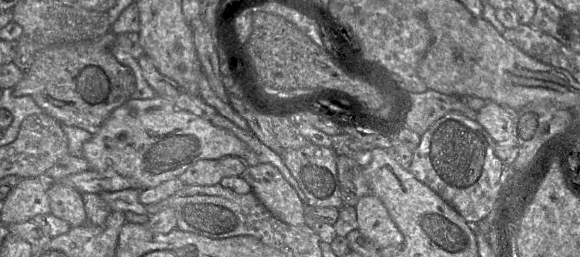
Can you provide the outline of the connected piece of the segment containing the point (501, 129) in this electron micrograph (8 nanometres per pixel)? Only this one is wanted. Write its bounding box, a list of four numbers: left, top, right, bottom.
[476,101,517,145]

